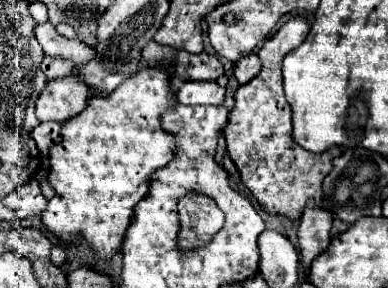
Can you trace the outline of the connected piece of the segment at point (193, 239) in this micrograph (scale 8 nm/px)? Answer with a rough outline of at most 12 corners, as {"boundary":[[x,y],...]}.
{"boundary":[[195,191],[177,201],[179,249],[207,245],[225,213]]}

